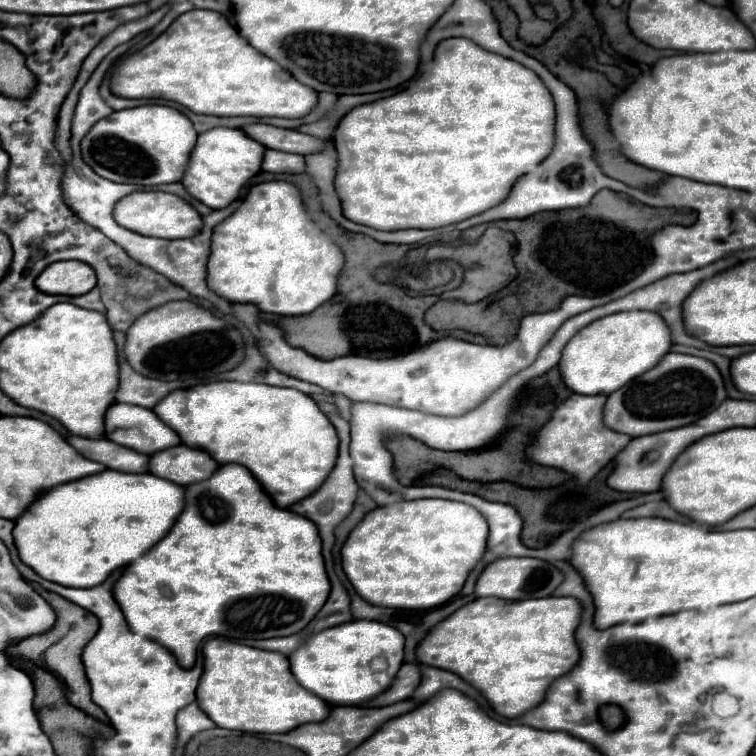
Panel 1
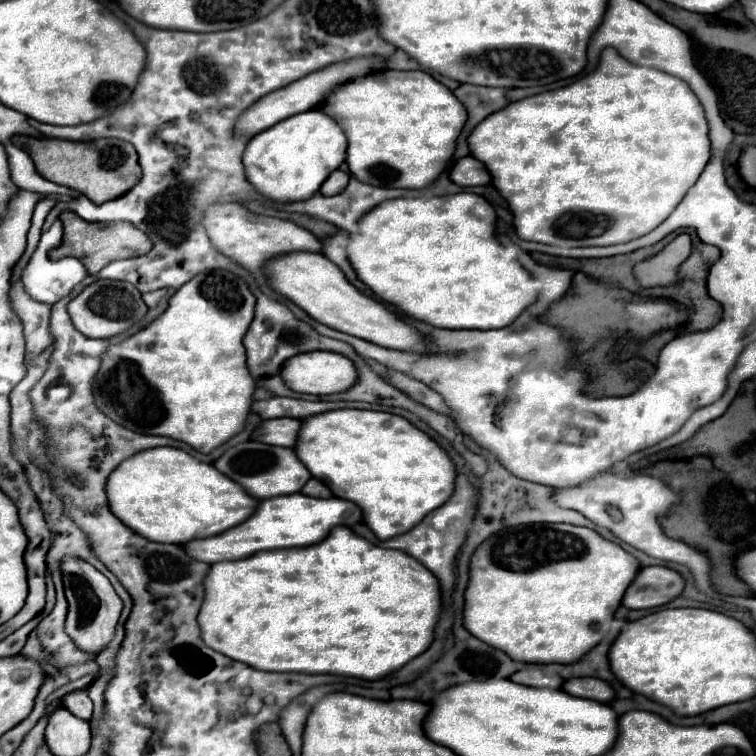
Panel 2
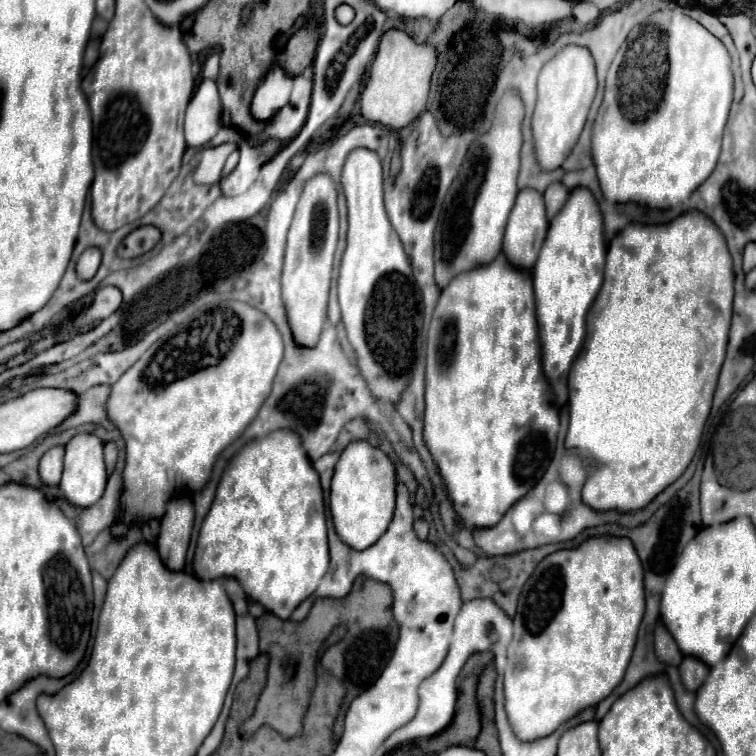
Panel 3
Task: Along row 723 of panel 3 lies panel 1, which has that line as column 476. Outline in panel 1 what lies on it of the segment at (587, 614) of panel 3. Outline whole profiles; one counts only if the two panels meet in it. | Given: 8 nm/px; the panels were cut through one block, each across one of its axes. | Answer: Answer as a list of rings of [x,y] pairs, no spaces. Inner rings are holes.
[[[402,500],[388,506],[380,506],[350,532],[342,548],[342,566],[352,582],[354,590],[374,606],[386,608],[408,608],[408,610],[430,610],[452,600],[468,580],[470,572],[486,552],[488,524],[484,516],[470,504],[452,500]]]

